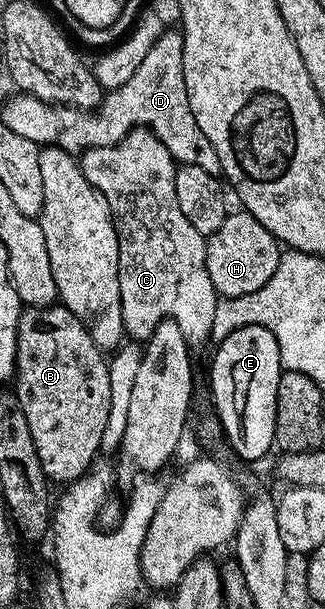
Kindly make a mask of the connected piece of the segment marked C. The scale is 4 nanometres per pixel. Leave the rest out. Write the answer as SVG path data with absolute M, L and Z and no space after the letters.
M131 129L115 145L84 149L81 164L85 179L93 183L111 208L111 218L119 240L119 282L121 283L121 315L123 328L128 338L140 343L146 342L151 332L165 320L173 320L187 337L192 346L205 342L215 326L215 312L220 303L209 279L207 270L207 242L204 237L185 219L181 206L177 203L175 156L157 139L152 129Z

